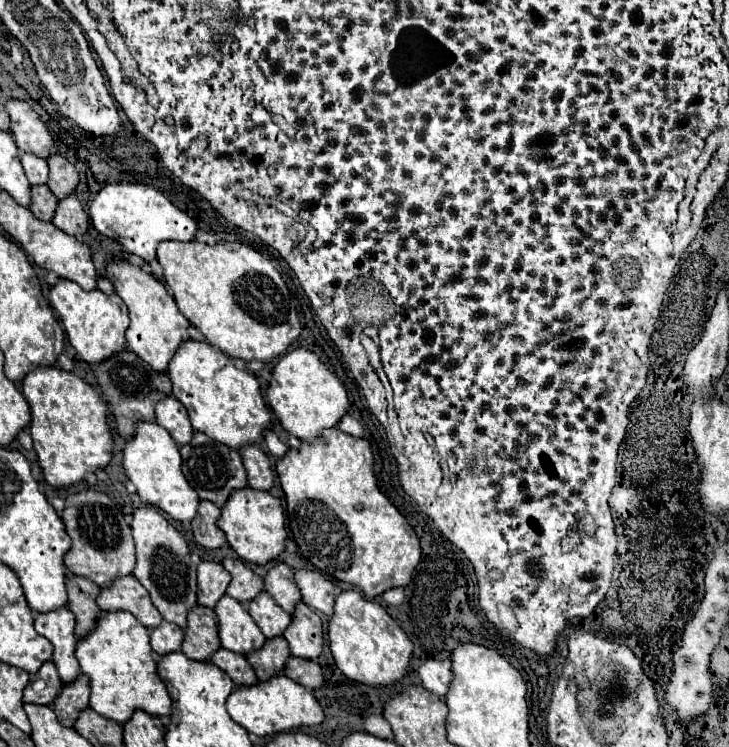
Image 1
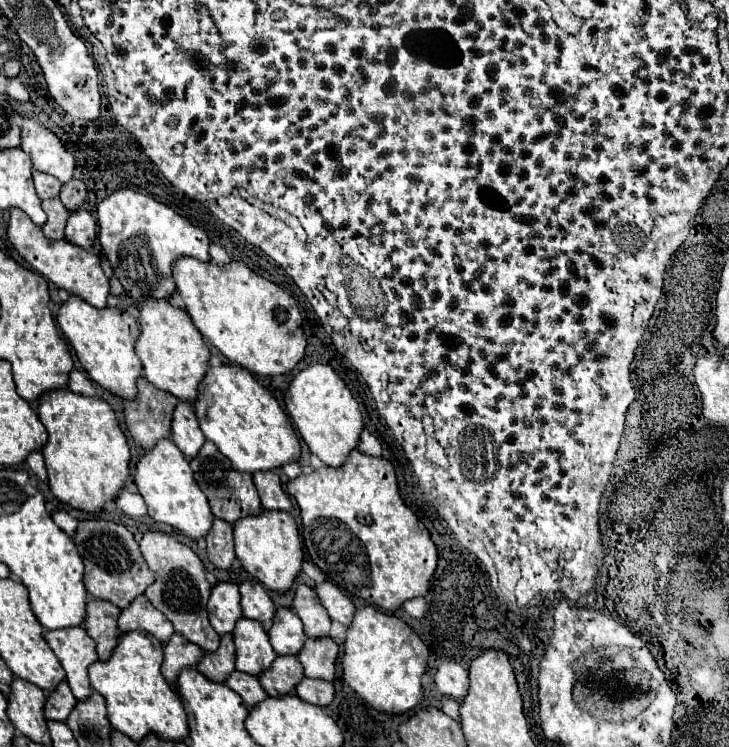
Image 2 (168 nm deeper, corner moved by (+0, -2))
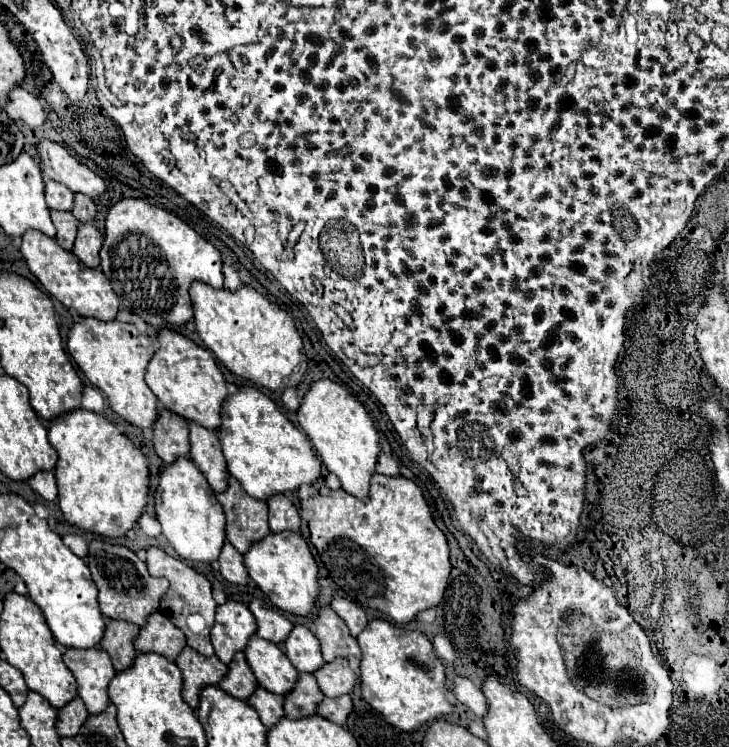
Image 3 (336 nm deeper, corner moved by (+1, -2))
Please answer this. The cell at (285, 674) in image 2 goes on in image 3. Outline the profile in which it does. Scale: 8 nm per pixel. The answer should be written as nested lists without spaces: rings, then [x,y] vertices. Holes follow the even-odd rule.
[[[298,673],[298,681],[294,687],[284,695],[284,713],[292,717],[312,715],[316,713],[318,699],[322,699],[322,691],[318,689],[318,683],[314,683],[310,673]]]

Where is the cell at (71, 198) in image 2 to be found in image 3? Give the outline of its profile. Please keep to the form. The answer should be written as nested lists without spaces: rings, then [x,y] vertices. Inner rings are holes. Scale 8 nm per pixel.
[[[74,193],[74,207],[72,207],[72,215],[80,221],[80,223],[86,223],[86,221],[92,221],[96,217],[96,205],[90,197],[86,195],[80,195],[80,193]]]

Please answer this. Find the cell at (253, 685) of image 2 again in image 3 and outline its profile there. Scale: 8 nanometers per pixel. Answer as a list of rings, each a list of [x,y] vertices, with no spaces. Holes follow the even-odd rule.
[[[256,687],[254,693],[248,697],[248,703],[256,709],[256,713],[260,715],[260,721],[270,727],[272,723],[276,723],[284,711],[282,711],[282,695],[270,693],[264,687]]]

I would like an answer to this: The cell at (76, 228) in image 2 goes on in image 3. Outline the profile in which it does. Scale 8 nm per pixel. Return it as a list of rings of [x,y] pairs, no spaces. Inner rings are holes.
[[[80,223],[78,235],[74,241],[72,253],[88,267],[100,269],[100,247],[102,247],[102,233],[96,229],[94,223]]]

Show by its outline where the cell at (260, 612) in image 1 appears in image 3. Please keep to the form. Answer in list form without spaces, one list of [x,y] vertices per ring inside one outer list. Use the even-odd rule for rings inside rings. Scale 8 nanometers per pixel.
[[[304,625],[292,627],[292,631],[284,641],[284,653],[290,659],[290,663],[304,673],[314,673],[314,669],[318,669],[324,663],[320,655],[318,639]]]

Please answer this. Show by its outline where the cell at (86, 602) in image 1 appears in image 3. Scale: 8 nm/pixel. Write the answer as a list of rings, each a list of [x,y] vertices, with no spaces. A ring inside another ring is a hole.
[[[106,619],[106,631],[100,641],[100,647],[110,655],[114,669],[124,671],[130,667],[136,651],[134,651],[134,637],[138,635],[138,627],[134,623],[122,619]]]

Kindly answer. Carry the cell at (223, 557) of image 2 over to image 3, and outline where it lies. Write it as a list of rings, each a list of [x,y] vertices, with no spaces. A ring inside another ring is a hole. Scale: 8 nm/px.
[[[228,541],[220,551],[218,565],[220,565],[220,573],[224,579],[228,579],[230,583],[236,583],[236,585],[246,585],[248,573],[242,563],[242,555]]]

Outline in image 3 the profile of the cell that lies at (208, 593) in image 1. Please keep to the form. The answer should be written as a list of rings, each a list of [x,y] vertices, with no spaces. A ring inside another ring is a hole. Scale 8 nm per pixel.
[[[228,599],[224,605],[218,605],[216,623],[210,631],[210,639],[216,649],[216,657],[222,659],[222,663],[230,663],[234,651],[242,651],[248,637],[254,633],[254,615],[244,603]]]

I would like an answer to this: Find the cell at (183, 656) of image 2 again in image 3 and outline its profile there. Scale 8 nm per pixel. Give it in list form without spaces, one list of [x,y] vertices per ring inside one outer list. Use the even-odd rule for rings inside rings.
[[[184,647],[174,661],[182,671],[182,697],[184,701],[196,709],[198,705],[198,691],[202,685],[216,685],[218,679],[226,673],[226,665],[214,655],[204,657],[192,647]]]

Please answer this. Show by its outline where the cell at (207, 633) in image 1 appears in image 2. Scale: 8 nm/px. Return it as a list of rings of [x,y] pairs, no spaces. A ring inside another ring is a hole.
[[[231,635],[221,637],[221,645],[215,653],[205,653],[201,663],[197,665],[197,671],[201,671],[207,679],[225,683],[227,675],[235,671],[235,645]]]

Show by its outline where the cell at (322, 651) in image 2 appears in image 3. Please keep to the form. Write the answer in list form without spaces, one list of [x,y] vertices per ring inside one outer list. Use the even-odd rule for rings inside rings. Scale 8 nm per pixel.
[[[336,657],[334,661],[324,663],[314,671],[314,679],[318,681],[318,687],[326,697],[346,695],[358,681],[356,673],[348,667],[348,661],[344,657]]]

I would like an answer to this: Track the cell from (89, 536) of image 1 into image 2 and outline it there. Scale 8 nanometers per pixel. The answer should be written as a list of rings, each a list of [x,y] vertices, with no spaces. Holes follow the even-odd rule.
[[[101,519],[79,521],[79,529],[73,541],[85,563],[85,587],[97,599],[109,601],[115,607],[125,609],[155,581],[155,573],[147,567],[137,541],[123,525]]]

